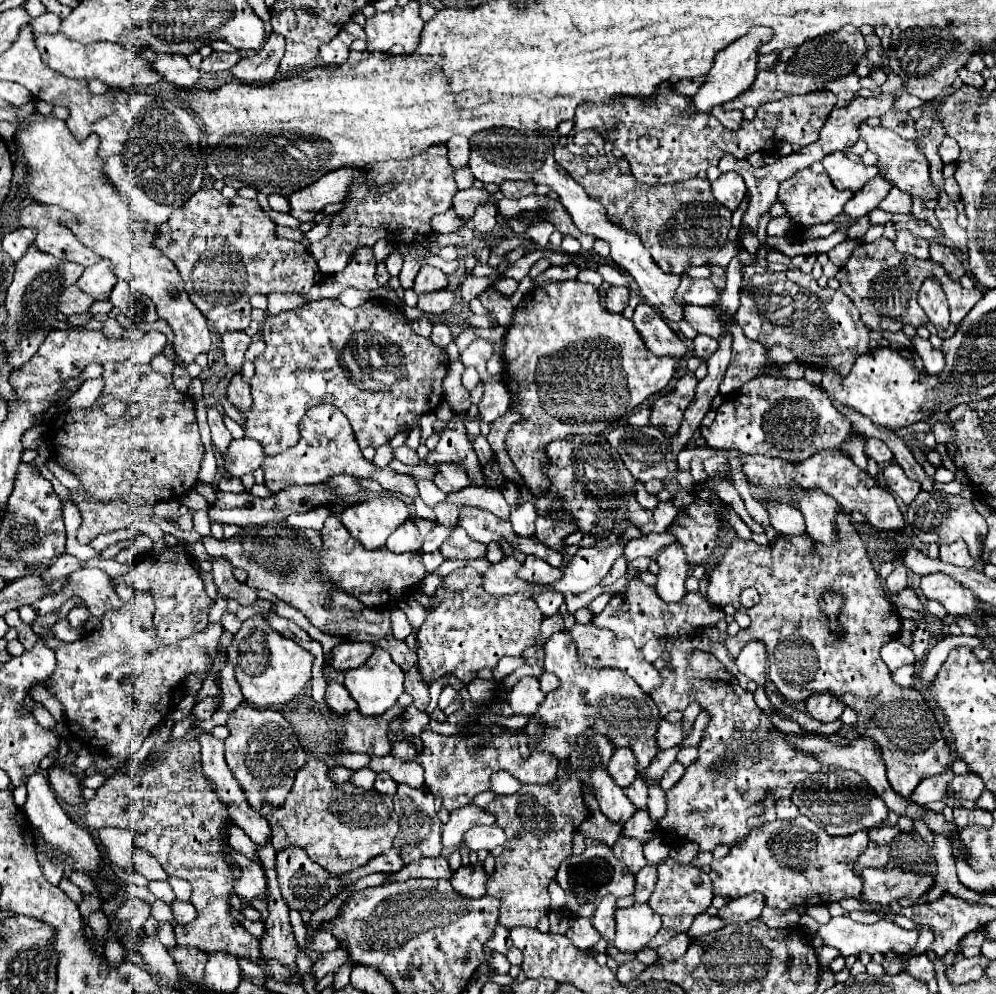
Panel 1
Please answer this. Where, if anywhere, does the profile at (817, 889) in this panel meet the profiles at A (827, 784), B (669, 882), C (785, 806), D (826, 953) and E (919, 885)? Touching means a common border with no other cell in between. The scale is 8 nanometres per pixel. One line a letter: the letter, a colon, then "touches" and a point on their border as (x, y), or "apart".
A: touches (826, 831)
B: touches (711, 883)
C: touches (788, 818)
D: apart
E: touches (862, 887)

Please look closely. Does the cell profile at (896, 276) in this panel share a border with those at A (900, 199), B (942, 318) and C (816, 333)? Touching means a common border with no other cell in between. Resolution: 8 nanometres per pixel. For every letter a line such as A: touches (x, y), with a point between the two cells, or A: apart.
A: apart
B: touches (925, 312)
C: touches (855, 307)

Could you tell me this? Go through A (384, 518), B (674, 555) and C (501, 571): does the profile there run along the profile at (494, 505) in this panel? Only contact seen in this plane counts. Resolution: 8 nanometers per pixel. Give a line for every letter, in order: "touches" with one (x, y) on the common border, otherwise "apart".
A: apart
B: apart
C: apart

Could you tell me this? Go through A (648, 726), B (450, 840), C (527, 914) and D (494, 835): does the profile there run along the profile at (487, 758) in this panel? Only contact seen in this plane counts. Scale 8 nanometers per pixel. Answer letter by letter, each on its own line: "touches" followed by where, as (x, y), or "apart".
A: touches (544, 749)
B: touches (460, 807)
C: touches (533, 783)
D: apart

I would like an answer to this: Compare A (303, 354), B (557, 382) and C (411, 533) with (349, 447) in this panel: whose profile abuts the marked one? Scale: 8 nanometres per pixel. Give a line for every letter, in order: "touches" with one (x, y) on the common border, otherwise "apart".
A: touches (305, 414)
B: apart
C: apart

